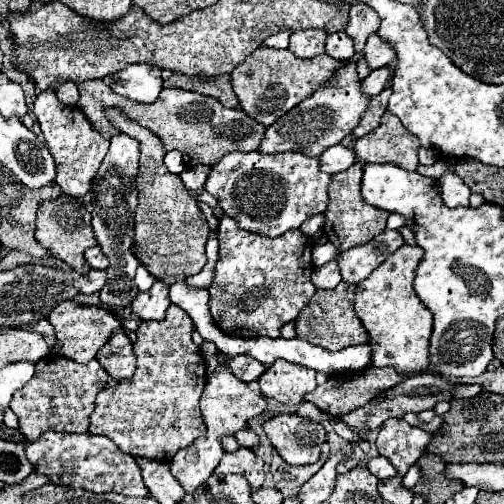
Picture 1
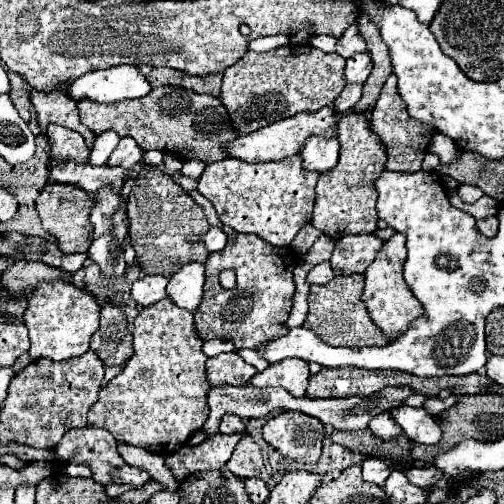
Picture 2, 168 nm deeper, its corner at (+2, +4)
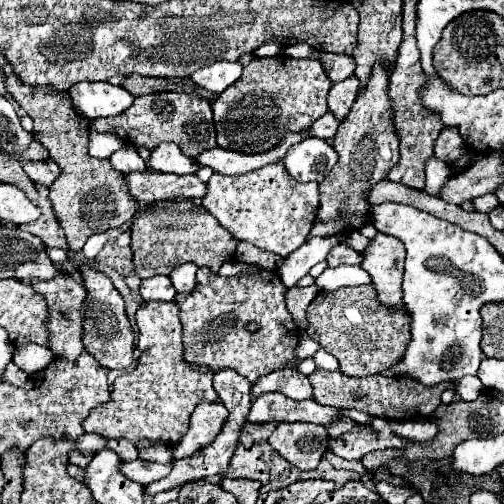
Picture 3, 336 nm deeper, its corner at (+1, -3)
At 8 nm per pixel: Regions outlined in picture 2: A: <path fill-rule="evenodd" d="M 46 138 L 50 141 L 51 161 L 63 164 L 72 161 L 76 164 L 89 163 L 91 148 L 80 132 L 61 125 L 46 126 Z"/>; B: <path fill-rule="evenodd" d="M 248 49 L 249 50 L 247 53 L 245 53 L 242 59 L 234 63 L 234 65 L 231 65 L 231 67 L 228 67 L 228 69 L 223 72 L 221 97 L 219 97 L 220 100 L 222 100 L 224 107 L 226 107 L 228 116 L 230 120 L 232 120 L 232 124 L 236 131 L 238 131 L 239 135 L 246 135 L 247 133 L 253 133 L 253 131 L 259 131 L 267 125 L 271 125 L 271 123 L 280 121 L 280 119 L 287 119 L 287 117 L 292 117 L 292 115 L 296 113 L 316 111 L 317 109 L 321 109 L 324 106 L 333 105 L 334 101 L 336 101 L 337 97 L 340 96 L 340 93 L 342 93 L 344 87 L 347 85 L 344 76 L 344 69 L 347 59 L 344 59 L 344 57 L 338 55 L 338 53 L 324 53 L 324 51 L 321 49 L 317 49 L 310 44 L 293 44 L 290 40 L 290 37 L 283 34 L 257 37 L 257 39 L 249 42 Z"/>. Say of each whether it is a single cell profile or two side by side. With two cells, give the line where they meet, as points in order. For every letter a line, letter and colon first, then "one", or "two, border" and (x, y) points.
A: one
B: two, border (291, 43), (262, 52), (248, 50)

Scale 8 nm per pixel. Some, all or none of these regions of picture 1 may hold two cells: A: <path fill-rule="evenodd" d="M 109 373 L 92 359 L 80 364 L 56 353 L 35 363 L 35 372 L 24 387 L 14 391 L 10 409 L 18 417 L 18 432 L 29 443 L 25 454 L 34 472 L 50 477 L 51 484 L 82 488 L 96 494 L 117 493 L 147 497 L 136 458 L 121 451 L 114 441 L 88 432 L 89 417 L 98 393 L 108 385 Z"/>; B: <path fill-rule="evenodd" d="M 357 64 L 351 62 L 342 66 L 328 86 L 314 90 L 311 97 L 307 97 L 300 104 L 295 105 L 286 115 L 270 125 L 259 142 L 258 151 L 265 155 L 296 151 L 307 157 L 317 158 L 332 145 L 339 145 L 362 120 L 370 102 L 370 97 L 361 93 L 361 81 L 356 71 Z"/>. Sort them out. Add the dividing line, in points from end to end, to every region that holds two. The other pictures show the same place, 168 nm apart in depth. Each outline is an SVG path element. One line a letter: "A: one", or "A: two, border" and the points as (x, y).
A: two, border (87, 432), (46, 430), (34, 442), (29, 443)
B: one

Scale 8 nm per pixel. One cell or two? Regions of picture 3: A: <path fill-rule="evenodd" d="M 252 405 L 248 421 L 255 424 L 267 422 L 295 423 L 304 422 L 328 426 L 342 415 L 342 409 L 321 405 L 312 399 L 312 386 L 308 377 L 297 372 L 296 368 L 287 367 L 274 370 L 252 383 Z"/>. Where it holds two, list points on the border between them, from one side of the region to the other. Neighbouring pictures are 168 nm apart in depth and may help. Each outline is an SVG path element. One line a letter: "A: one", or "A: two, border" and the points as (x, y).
A: two, border (311, 398), (296, 400), (277, 391), (272, 391), (261, 393), (253, 400)

